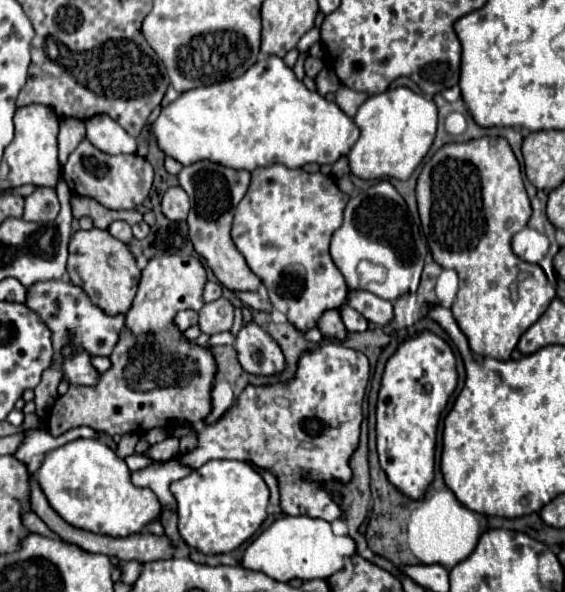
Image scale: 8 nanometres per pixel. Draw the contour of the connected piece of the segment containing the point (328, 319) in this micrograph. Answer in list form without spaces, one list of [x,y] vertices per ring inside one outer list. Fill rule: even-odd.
[[[331,309],[331,311],[325,311],[325,313],[323,313],[323,317],[321,317],[321,321],[319,321],[319,329],[321,329],[323,337],[327,337],[327,339],[337,339],[337,341],[341,341],[341,343],[343,343],[343,341],[347,339],[347,335],[349,335],[349,331],[345,329],[345,325],[343,325],[341,315],[339,315],[337,309]]]

